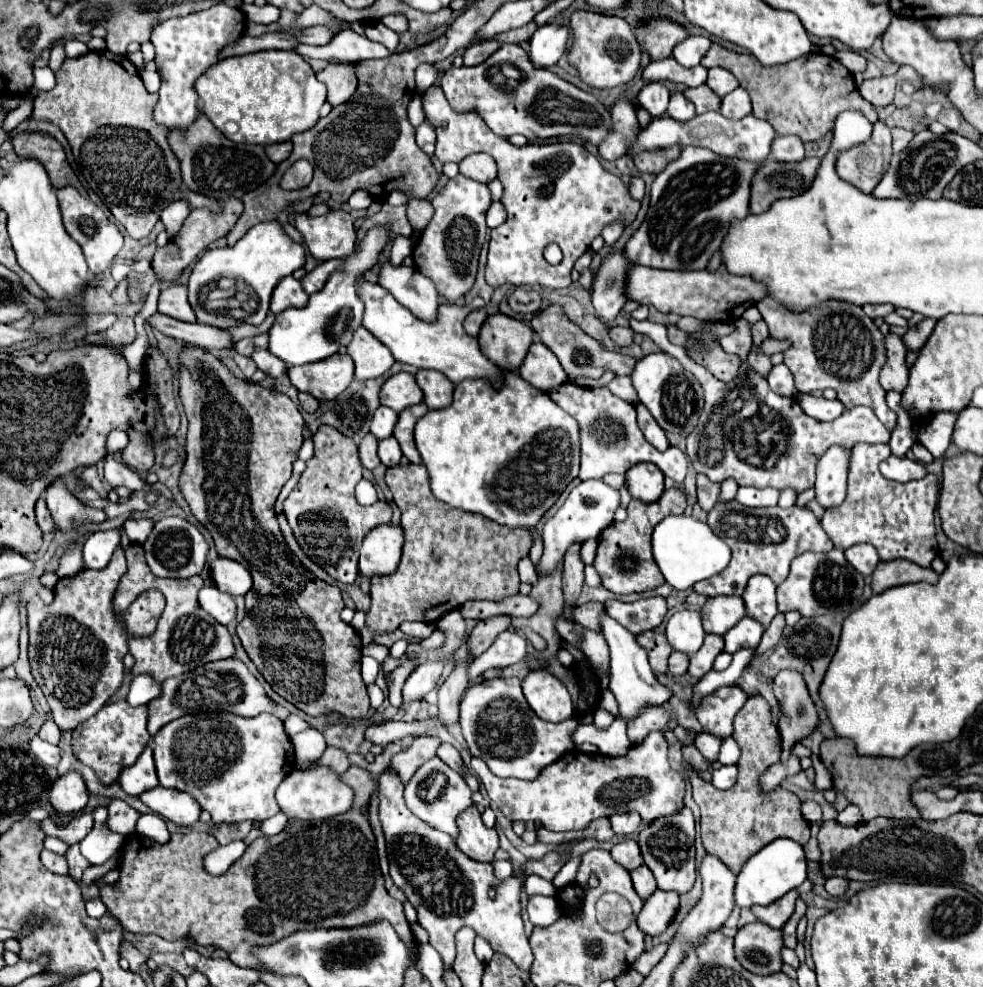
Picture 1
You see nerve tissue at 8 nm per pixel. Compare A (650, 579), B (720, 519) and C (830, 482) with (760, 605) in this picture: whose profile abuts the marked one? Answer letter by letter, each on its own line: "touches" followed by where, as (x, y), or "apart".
A: apart
B: touches (757, 574)
C: apart

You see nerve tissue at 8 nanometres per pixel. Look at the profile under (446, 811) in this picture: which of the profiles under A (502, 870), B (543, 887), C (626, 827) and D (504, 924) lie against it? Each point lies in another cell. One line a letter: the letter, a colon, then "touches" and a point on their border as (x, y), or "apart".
A: apart
B: apart
C: apart
D: touches (423, 820)

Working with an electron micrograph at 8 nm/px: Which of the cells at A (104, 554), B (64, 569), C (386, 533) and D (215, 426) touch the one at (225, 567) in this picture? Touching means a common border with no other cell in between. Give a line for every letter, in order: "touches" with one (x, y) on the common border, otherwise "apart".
A: apart
B: apart
C: apart
D: touches (244, 566)

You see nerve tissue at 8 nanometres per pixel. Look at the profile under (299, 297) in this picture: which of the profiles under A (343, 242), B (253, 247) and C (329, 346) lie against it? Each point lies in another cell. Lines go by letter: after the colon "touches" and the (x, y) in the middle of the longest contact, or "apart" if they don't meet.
A: apart
B: touches (274, 289)
C: touches (294, 306)

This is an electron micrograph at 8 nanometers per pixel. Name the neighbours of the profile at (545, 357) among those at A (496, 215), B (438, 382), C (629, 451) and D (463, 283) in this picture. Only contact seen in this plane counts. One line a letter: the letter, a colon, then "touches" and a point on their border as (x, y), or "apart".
A: apart
B: apart
C: touches (558, 386)
D: apart

